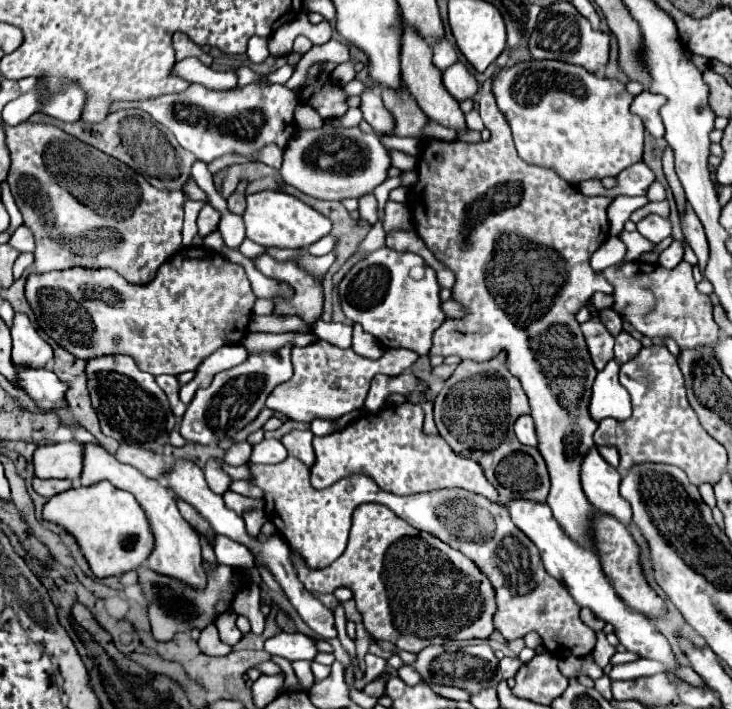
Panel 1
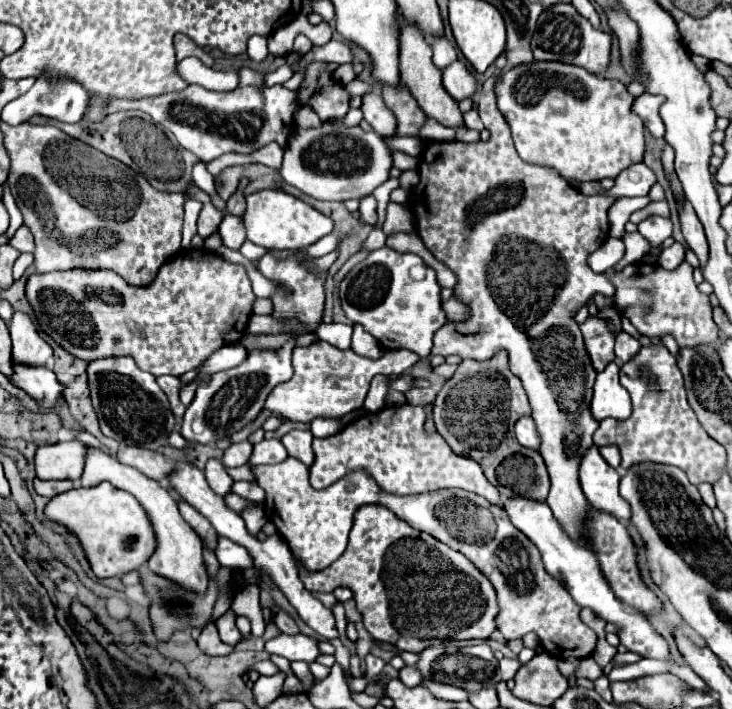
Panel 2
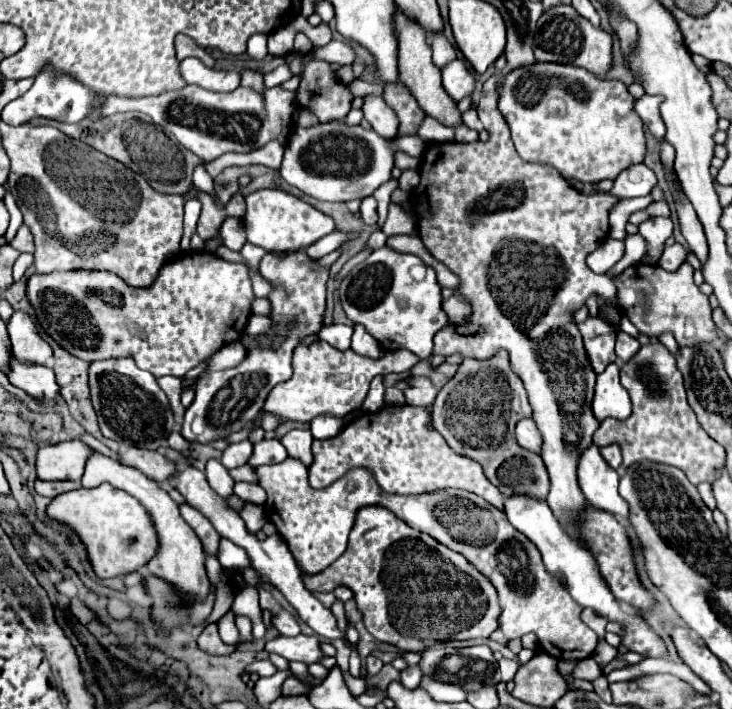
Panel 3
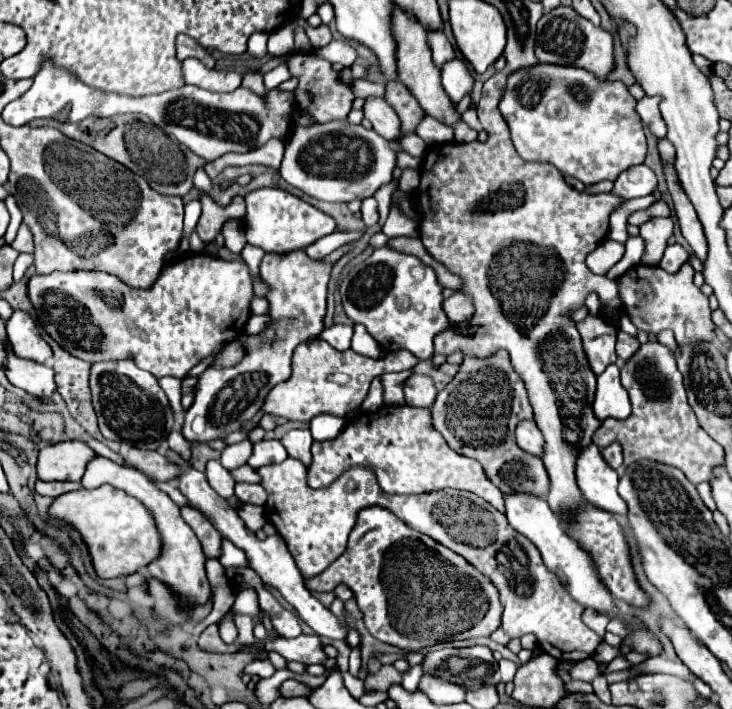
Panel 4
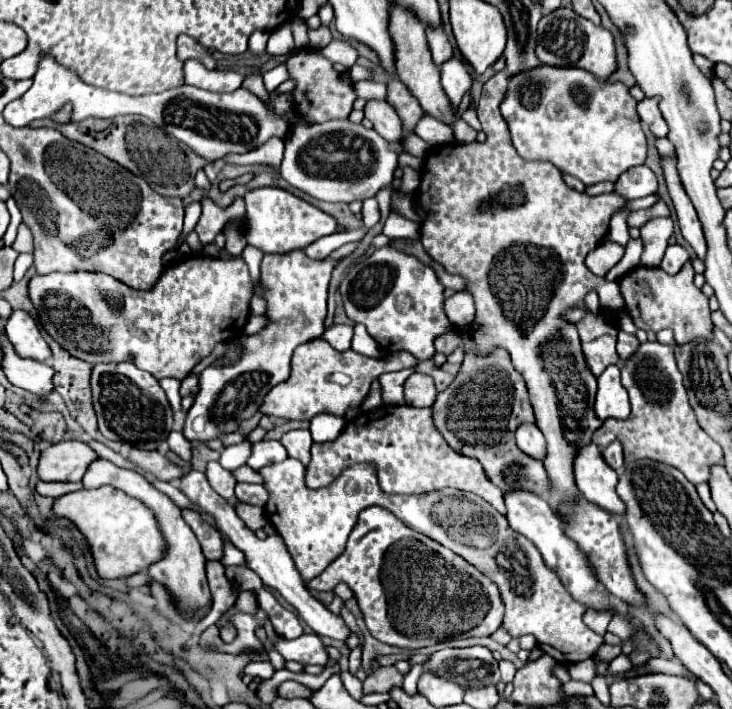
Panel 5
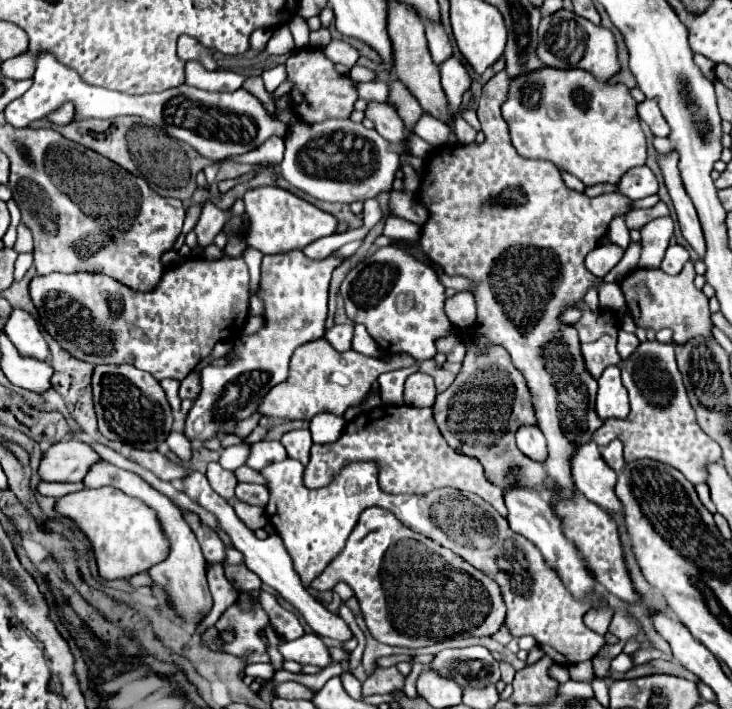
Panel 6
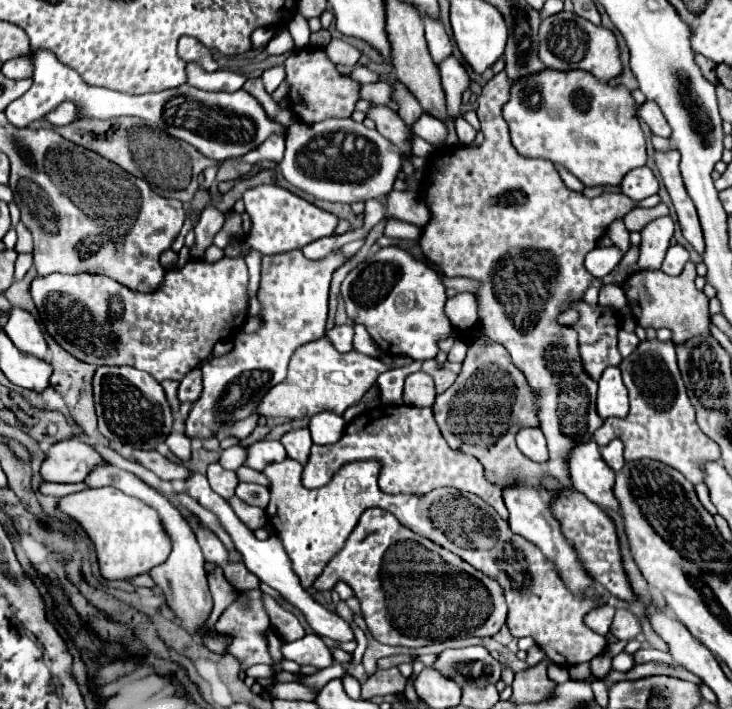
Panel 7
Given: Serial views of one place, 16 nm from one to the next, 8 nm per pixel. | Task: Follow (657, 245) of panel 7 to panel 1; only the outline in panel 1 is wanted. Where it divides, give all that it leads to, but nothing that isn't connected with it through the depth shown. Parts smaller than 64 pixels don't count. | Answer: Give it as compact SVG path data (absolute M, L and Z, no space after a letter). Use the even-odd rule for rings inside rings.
M646 216L644 220L640 220L636 224L638 232L648 238L650 242L658 244L660 240L668 238L670 232L672 232L672 226L670 226L670 220L668 218L660 218L660 216Z

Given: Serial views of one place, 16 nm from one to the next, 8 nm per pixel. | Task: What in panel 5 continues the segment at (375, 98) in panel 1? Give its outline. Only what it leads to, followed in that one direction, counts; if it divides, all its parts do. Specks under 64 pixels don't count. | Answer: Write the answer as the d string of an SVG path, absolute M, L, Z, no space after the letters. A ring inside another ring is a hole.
M368 100L364 106L364 116L374 124L374 130L388 142L398 144L402 140L402 122L396 110L384 100Z

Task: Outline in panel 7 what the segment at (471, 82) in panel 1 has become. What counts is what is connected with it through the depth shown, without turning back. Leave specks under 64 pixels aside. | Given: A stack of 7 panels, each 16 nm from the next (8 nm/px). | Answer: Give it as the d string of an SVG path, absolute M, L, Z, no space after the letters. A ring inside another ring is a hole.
M454 56L442 60L438 64L438 68L440 68L440 76L442 76L442 88L444 88L446 100L448 100L448 114L452 118L456 118L460 114L462 94L464 94L464 90L470 88L468 72L460 64L460 60L456 60Z

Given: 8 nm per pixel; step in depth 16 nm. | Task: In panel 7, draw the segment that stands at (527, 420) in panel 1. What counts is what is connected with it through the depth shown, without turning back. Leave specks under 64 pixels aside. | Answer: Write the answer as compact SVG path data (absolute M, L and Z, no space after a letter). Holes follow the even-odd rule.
M520 428L520 432L516 434L516 442L518 442L518 448L534 462L544 464L548 460L546 438L540 428Z

